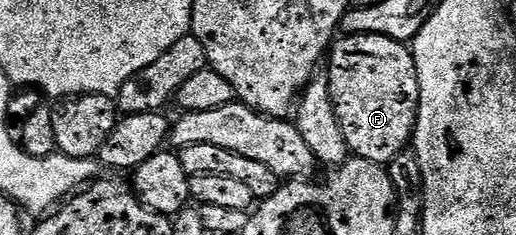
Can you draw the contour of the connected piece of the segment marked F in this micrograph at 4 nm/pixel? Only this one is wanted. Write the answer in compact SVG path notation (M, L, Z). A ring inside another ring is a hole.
M349 34L332 45L329 62L330 58L331 68L325 77L352 155L374 162L376 167L386 167L402 150L412 145L415 136L415 122L419 118L419 81L414 53L404 43L389 36Z

